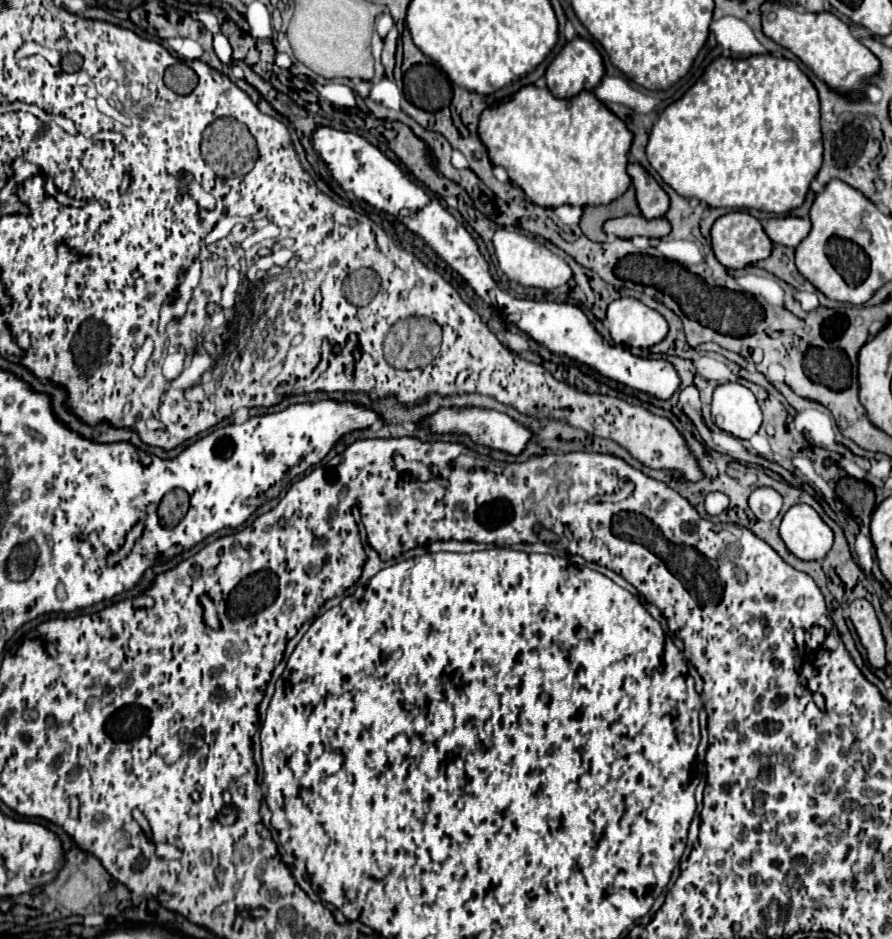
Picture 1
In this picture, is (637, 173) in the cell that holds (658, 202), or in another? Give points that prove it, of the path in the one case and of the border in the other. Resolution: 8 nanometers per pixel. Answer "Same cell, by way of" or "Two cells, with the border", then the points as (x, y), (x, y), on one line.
Same cell, by way of (649, 194)

